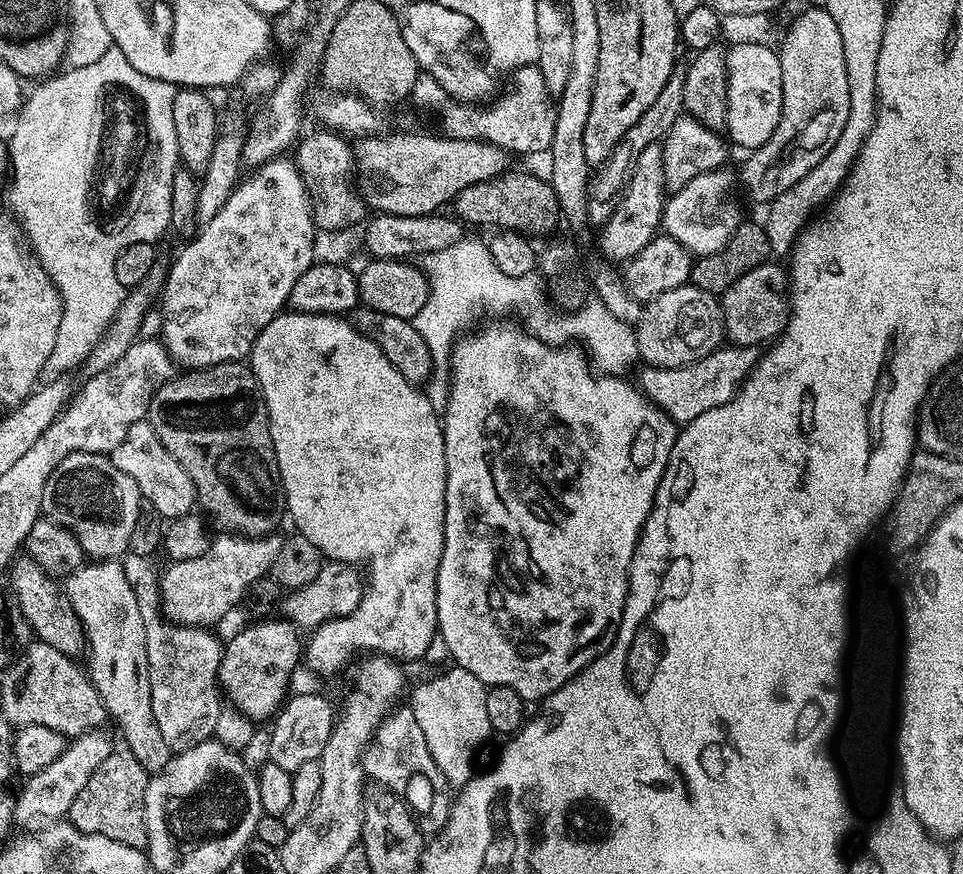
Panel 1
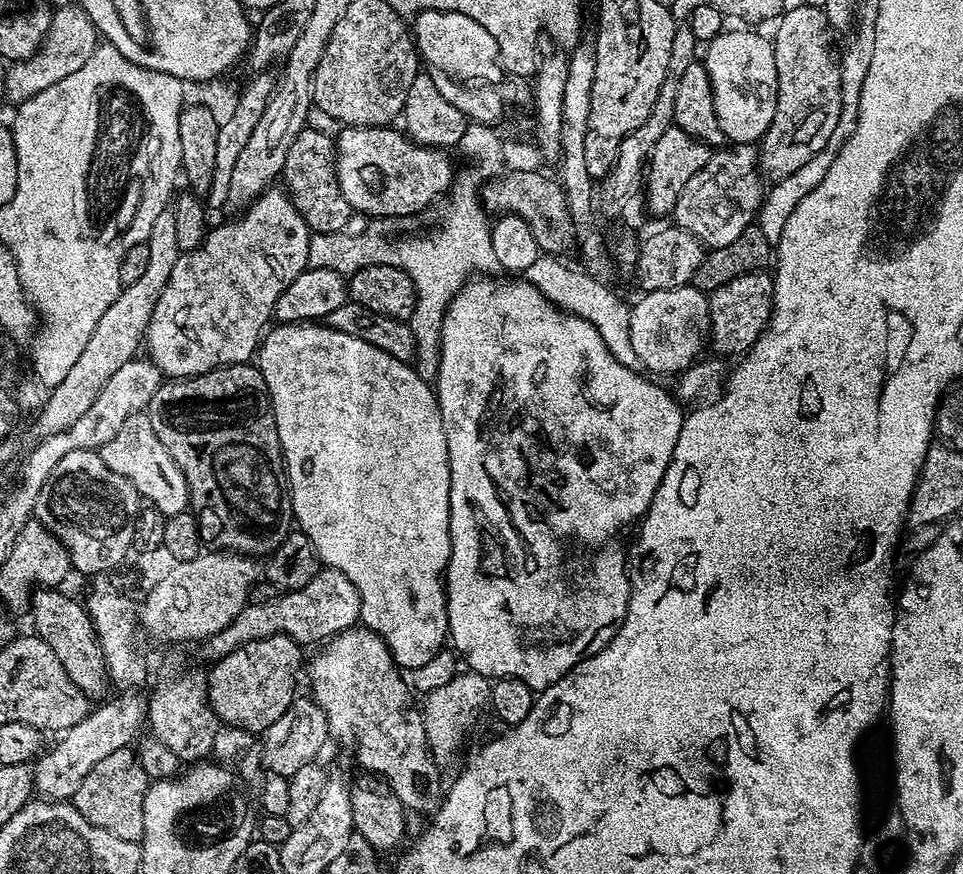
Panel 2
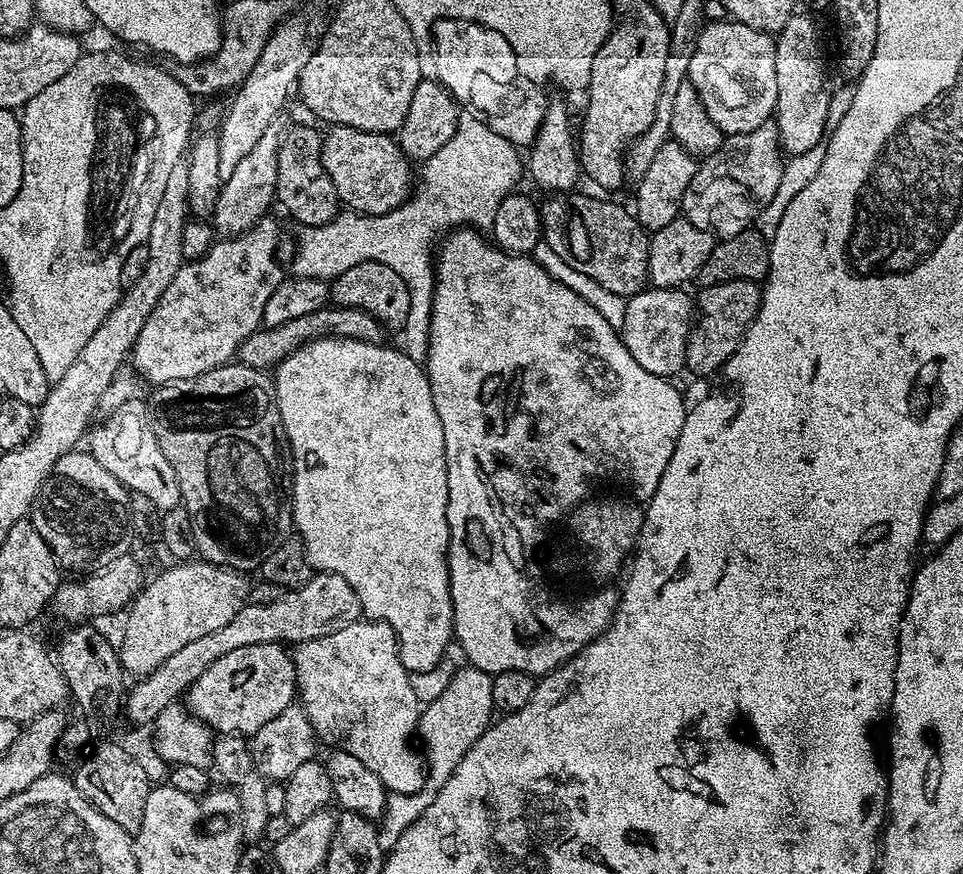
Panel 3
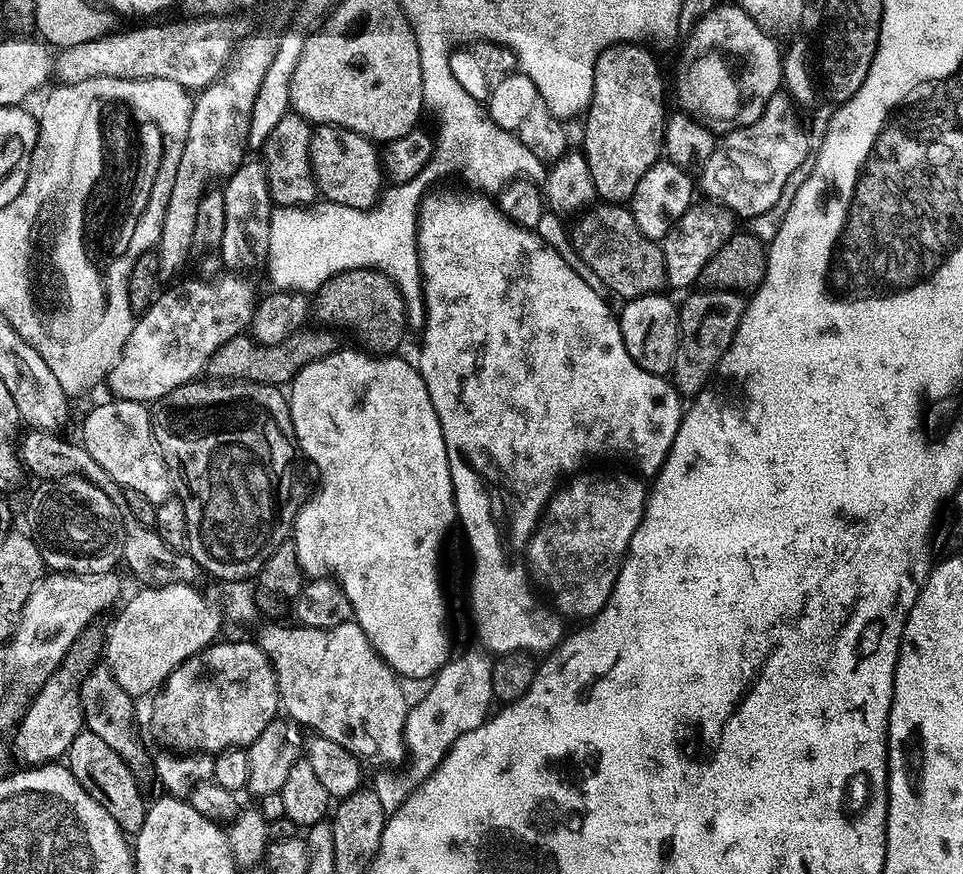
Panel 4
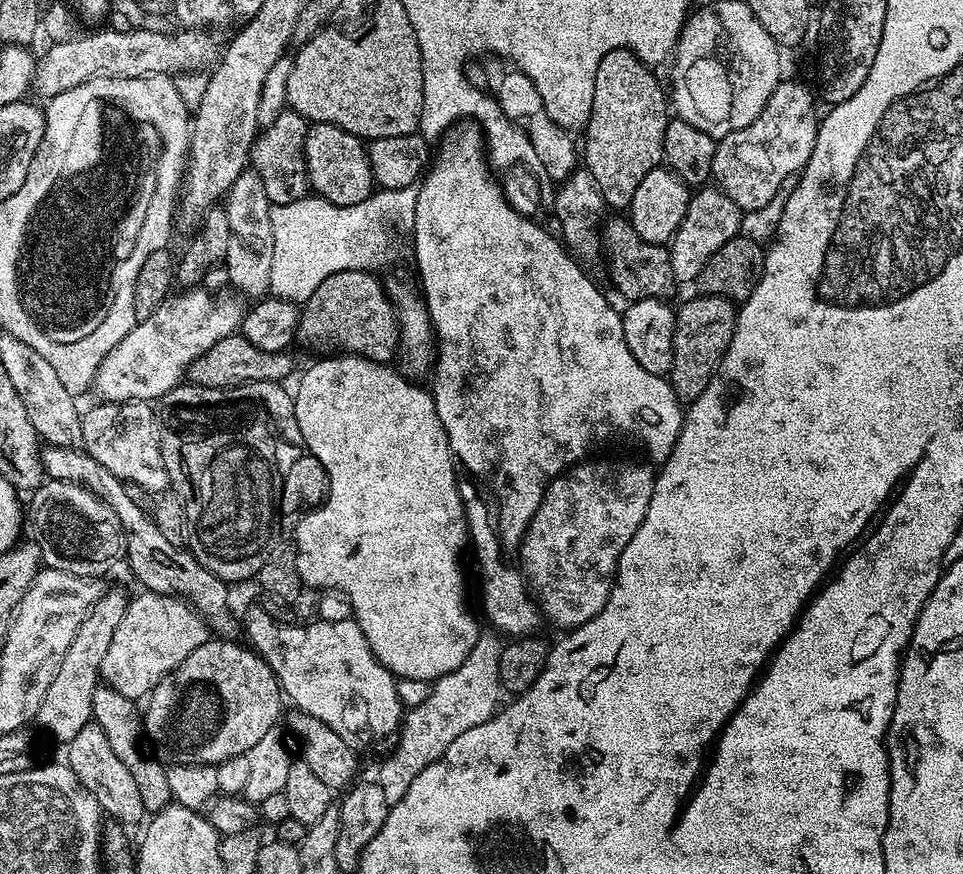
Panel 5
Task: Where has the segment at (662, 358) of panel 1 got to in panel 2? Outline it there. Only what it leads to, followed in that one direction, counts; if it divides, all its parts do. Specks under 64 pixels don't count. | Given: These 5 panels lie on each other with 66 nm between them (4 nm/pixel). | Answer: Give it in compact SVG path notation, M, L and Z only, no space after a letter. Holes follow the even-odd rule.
M686 283L677 288L644 292L641 297L637 304L631 305L630 312L630 346L634 346L637 358L641 360L643 367L649 373L673 372L673 374L679 374L685 372L687 368L692 367L701 359L700 351L706 348L706 341L710 336L712 319L708 309L708 296L698 291L697 288L693 288L691 283Z

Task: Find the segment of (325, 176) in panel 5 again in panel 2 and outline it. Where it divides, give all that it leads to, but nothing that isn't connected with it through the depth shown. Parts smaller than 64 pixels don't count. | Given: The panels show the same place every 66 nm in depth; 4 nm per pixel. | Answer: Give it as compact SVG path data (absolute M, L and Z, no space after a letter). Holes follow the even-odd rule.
M366 126L341 127L340 133L335 133L334 143L336 145L336 173L338 174L338 186L342 186L342 198L346 198L346 202L353 210L353 213L364 216L412 216L415 212L420 212L423 208L428 208L436 199L443 197L445 193L451 189L454 183L454 171L452 172L452 160L447 151L438 148L423 148L421 144L415 144L413 140L408 139L407 135L399 127L385 126L383 128L367 128Z

